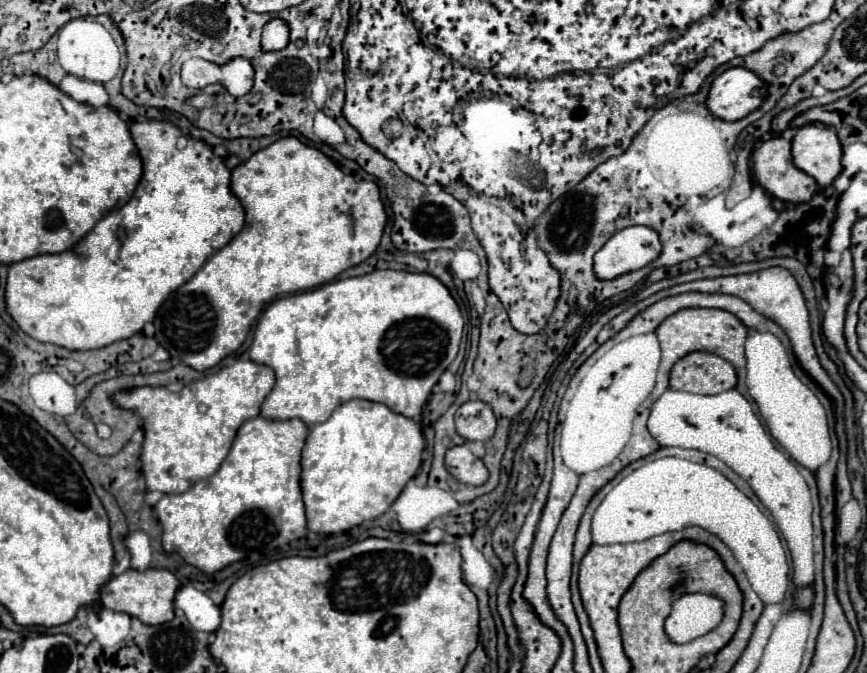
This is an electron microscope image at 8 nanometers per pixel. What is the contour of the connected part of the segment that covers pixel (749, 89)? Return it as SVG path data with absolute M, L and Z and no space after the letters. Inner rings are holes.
M731 67L713 81L707 107L719 119L737 121L755 111L767 95L767 83L753 71L745 67Z

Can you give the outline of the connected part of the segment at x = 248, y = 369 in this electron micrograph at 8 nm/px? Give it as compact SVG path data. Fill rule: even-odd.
M239 359L213 375L185 385L179 393L167 387L137 387L113 395L113 403L133 409L143 419L145 441L141 473L149 491L183 493L199 479L211 477L227 457L239 427L261 413L263 399L275 385L275 371L251 359Z

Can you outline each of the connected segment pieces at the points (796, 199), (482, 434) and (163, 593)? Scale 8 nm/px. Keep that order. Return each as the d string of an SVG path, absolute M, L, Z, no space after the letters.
M773 137L755 149L755 153L753 153L753 179L767 193L771 193L773 197L777 197L781 201L789 201L789 203L807 203L807 199L811 199L811 195L815 195L815 191L817 191L815 179L811 179L811 175L807 175L805 171L799 171L793 165L791 143L785 141L783 137Z
M479 399L467 401L457 409L457 433L467 441L487 441L495 433L497 419L491 407Z
M127 569L125 573L109 579L101 587L101 607L111 611L123 611L131 617L137 617L145 625L161 625L173 619L173 597L179 589L179 581L167 569Z

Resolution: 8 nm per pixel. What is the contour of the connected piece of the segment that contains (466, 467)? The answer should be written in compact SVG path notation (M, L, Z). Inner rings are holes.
M465 445L451 447L447 451L445 467L455 479L459 479L467 485L483 485L489 475L485 463L481 459L477 459Z

